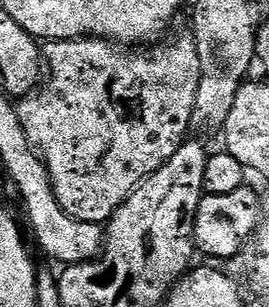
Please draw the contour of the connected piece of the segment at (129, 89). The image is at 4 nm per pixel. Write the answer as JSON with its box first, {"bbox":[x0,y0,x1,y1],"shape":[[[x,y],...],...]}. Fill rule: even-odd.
{"bbox":[17,35,201,225],"shape":[[[191,35],[186,37],[175,37],[172,41],[164,40],[162,43],[152,44],[150,47],[128,47],[125,45],[117,45],[114,41],[104,41],[102,37],[78,37],[77,39],[69,39],[68,41],[49,41],[42,46],[41,56],[45,62],[45,80],[40,84],[39,88],[34,93],[27,94],[26,97],[22,98],[18,102],[17,108],[19,110],[19,118],[21,119],[21,127],[25,131],[25,135],[29,139],[29,143],[34,145],[39,156],[43,158],[43,161],[47,165],[47,170],[51,176],[51,186],[55,192],[55,198],[61,203],[61,207],[71,216],[73,219],[78,221],[88,221],[94,225],[103,225],[104,223],[111,220],[111,216],[119,210],[125,203],[125,199],[129,199],[129,195],[133,192],[142,181],[147,180],[148,177],[152,177],[154,173],[158,171],[160,167],[166,163],[169,159],[173,159],[173,155],[181,146],[184,141],[188,140],[189,130],[191,126],[191,116],[193,115],[194,104],[197,101],[198,84],[201,83],[201,59],[198,58],[198,45],[195,42],[195,38]]]}

